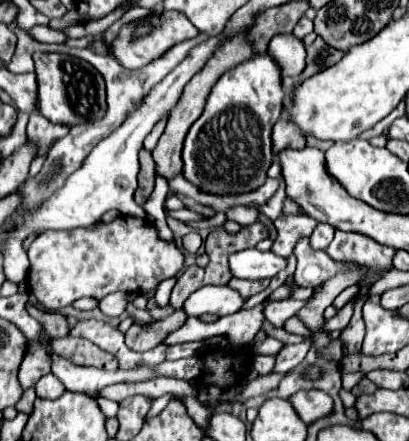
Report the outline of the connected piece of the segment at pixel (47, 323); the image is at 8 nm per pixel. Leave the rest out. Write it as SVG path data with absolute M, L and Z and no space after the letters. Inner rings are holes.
M27 303L27 311L31 317L35 317L37 321L41 321L41 325L45 327L45 331L49 333L49 337L63 337L69 333L67 329L67 317L63 313L51 313L51 311L41 311L37 307L33 307L31 303Z

